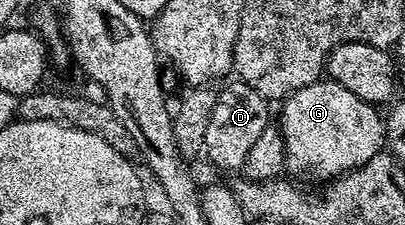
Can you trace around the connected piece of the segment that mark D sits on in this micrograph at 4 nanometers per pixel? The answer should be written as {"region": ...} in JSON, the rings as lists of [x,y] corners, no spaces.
{"region":[[[233,81],[230,87],[220,88],[211,121],[207,121],[204,158],[209,158],[215,166],[225,171],[240,172],[255,141],[262,135],[263,129],[270,126],[269,107],[270,100],[240,81]]]}

